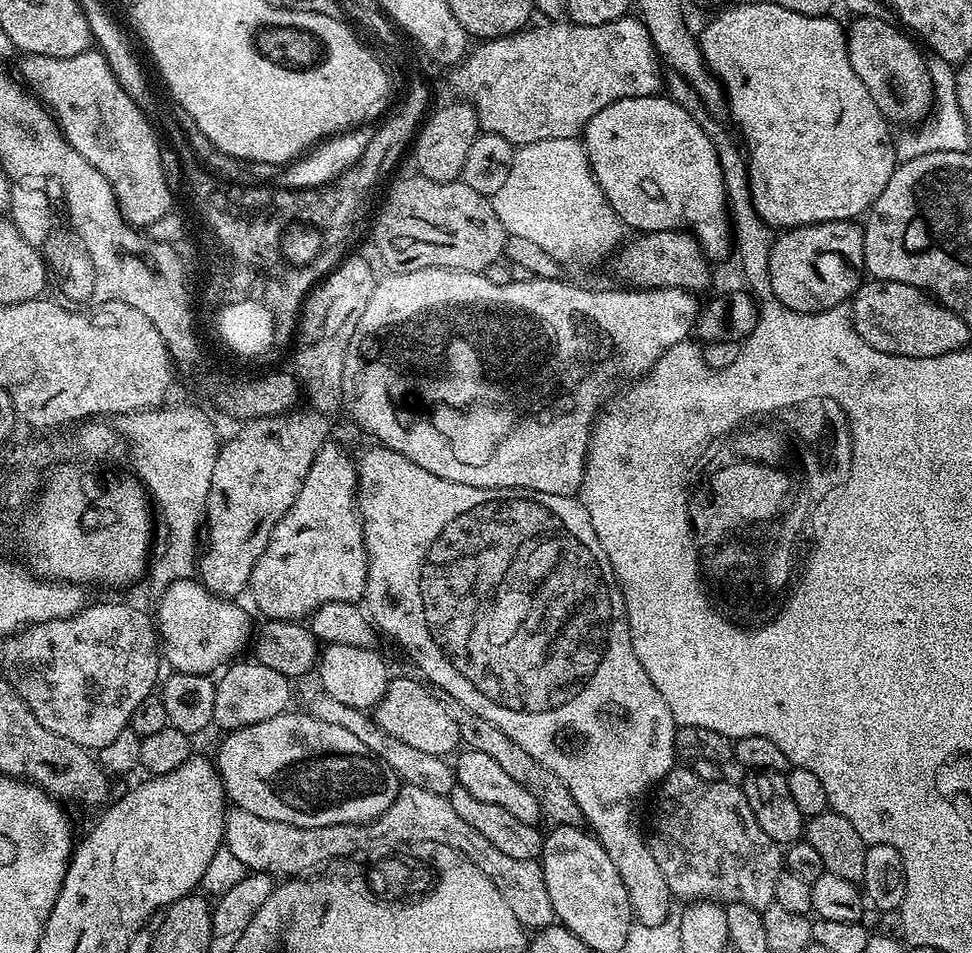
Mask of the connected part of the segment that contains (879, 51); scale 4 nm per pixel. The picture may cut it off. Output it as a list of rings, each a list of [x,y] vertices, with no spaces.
[[[857,15],[852,20],[853,24],[847,25],[850,66],[854,66],[854,74],[858,74],[862,86],[870,90],[874,106],[878,106],[885,120],[897,120],[904,124],[900,126],[912,126],[931,113],[934,107],[934,83],[932,84],[932,76],[928,73],[928,64],[920,54],[921,49],[891,19],[883,20],[881,16]]]

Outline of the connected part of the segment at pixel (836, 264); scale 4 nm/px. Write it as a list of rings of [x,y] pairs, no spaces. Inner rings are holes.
[[[835,220],[821,224],[803,224],[800,228],[781,231],[772,241],[768,259],[768,285],[772,288],[775,303],[795,312],[828,312],[840,308],[843,300],[851,301],[862,283],[864,229],[851,220]]]

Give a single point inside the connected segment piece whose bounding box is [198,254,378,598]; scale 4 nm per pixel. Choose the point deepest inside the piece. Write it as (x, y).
(258, 472)

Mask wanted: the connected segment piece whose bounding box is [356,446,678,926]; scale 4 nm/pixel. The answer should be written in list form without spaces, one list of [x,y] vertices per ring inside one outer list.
[[[383,446],[372,447],[376,448],[366,449],[360,460],[358,456],[356,502],[360,522],[364,525],[364,545],[368,555],[368,581],[362,604],[373,625],[400,643],[401,650],[416,663],[417,670],[421,672],[419,675],[433,689],[462,702],[462,706],[498,726],[498,730],[514,738],[514,742],[518,742],[526,754],[538,758],[538,762],[542,762],[550,774],[558,774],[582,810],[584,824],[596,837],[602,850],[610,854],[610,862],[614,862],[618,869],[618,878],[622,878],[622,886],[626,886],[628,891],[635,923],[658,926],[668,920],[674,897],[670,886],[666,886],[666,878],[662,878],[662,870],[658,870],[658,862],[654,862],[654,854],[650,854],[645,829],[640,829],[639,808],[644,800],[644,791],[647,788],[655,789],[677,763],[674,734],[678,725],[670,714],[670,706],[666,706],[666,698],[658,694],[654,682],[650,682],[646,670],[642,670],[642,662],[638,662],[634,654],[628,616],[624,612],[624,595],[610,566],[610,558],[606,558],[606,550],[602,550],[602,542],[598,542],[598,534],[594,534],[590,514],[586,514],[584,505],[576,496],[538,494],[534,490],[521,488],[462,486],[458,482],[438,478],[438,474],[430,474],[430,470],[422,470],[410,462],[410,458],[394,450]]]

